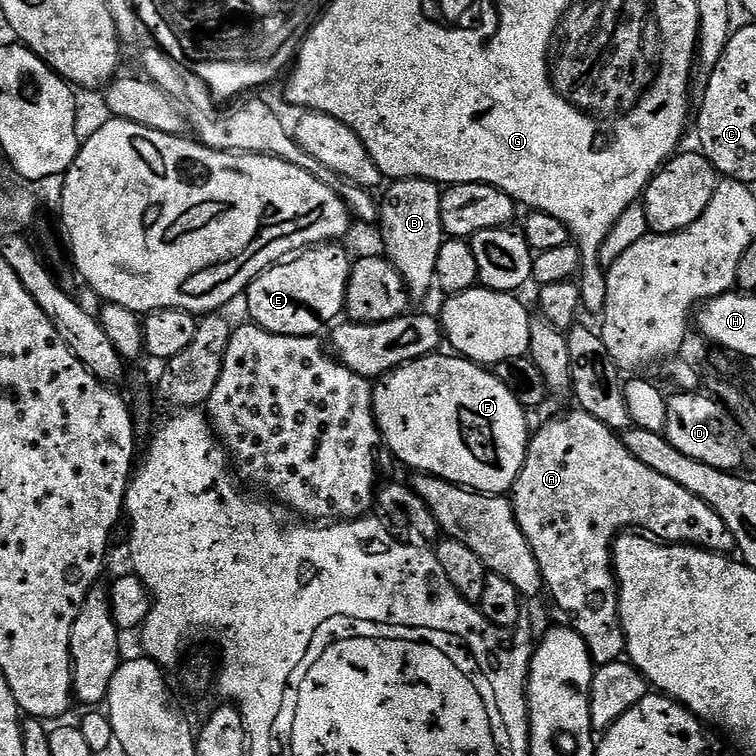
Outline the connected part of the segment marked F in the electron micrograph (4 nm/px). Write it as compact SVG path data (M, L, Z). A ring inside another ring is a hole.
M433 354L424 356L420 360L413 360L410 364L404 364L401 368L395 368L387 376L377 379L372 390L372 413L376 419L376 425L380 431L380 438L385 449L389 448L402 463L416 474L425 476L436 476L439 480L445 480L451 484L457 484L459 488L470 488L474 492L485 494L508 494L511 493L512 485L515 484L522 466L526 462L528 453L528 442L530 439L526 424L526 410L510 394L510 390L487 367L474 364L465 360L459 354Z

